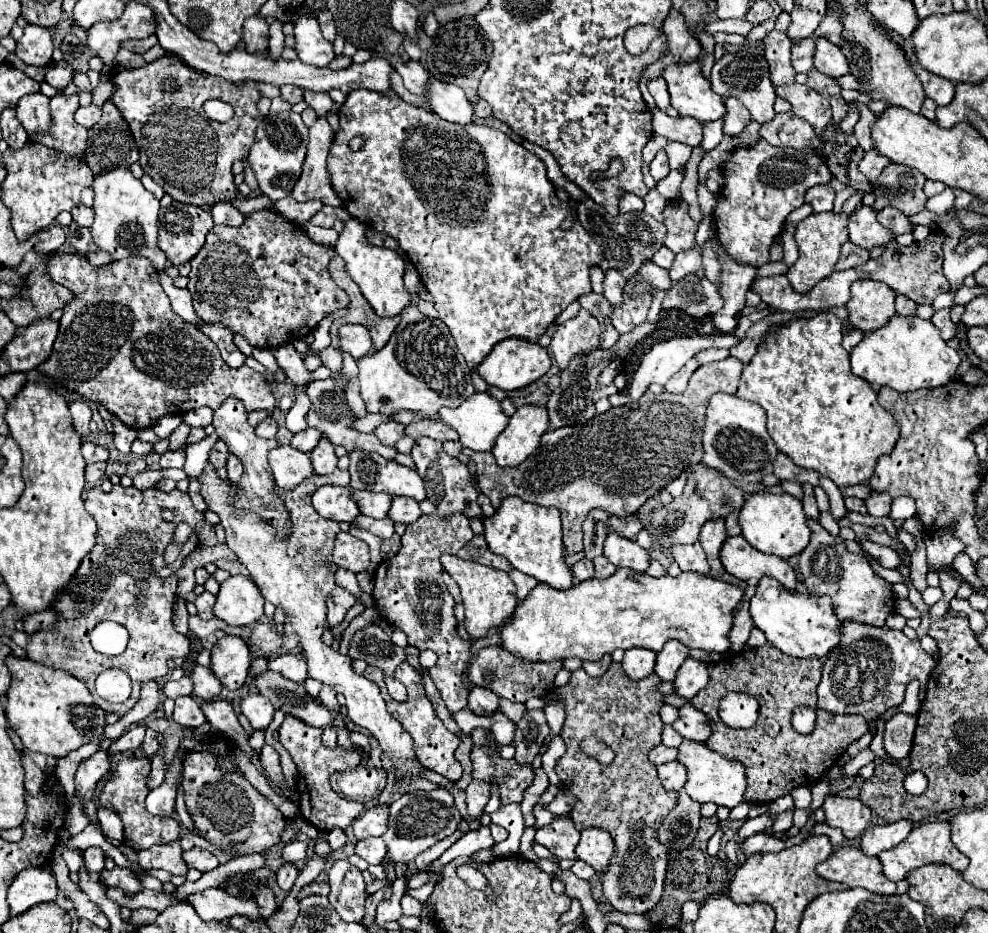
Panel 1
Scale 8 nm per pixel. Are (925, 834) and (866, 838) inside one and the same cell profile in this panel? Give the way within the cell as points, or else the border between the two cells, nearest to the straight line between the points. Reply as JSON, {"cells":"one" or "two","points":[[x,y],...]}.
{"cells":"two","points":[[878,856],[883,851],[897,847],[899,843],[905,841],[914,827]]}

